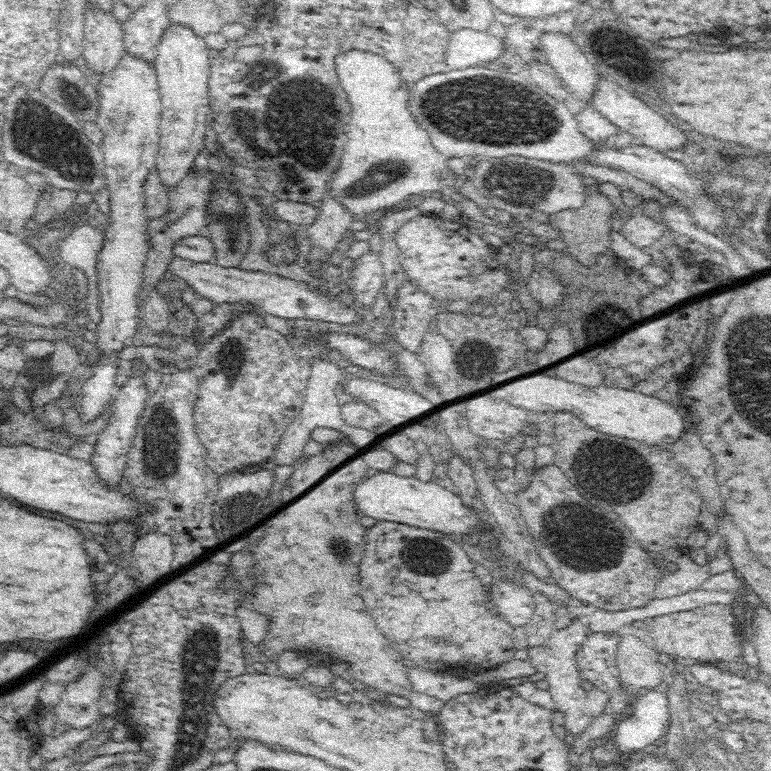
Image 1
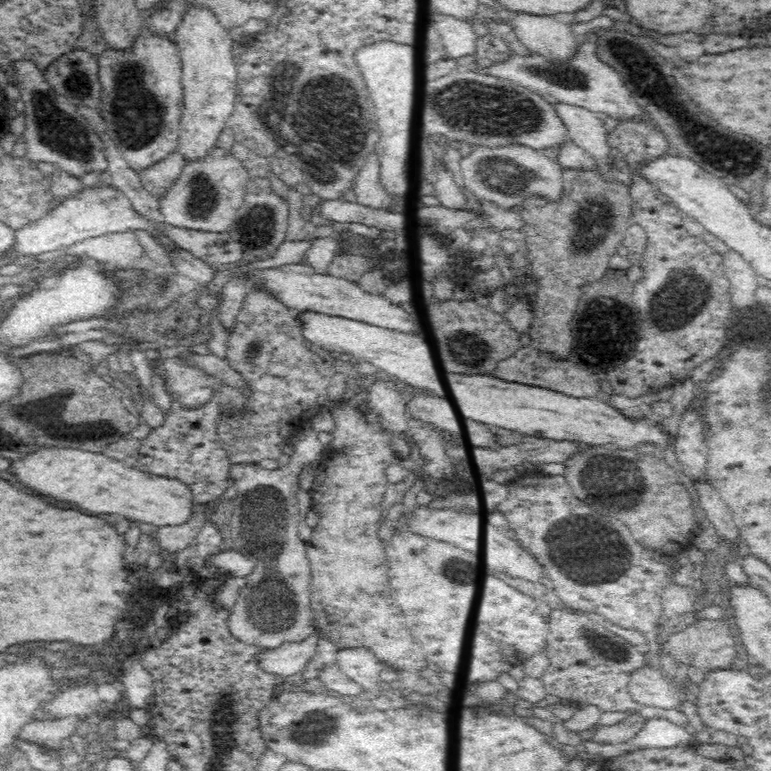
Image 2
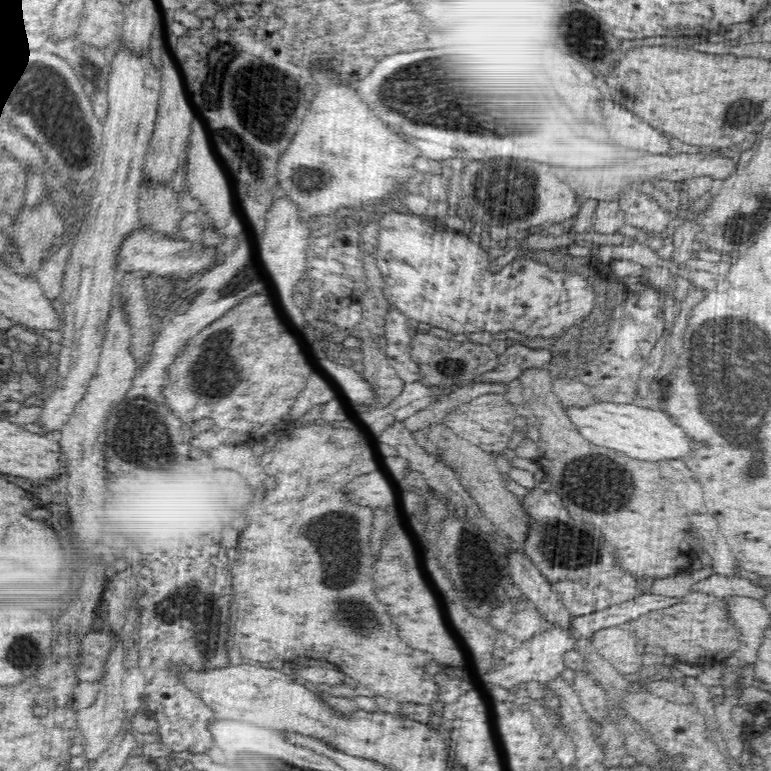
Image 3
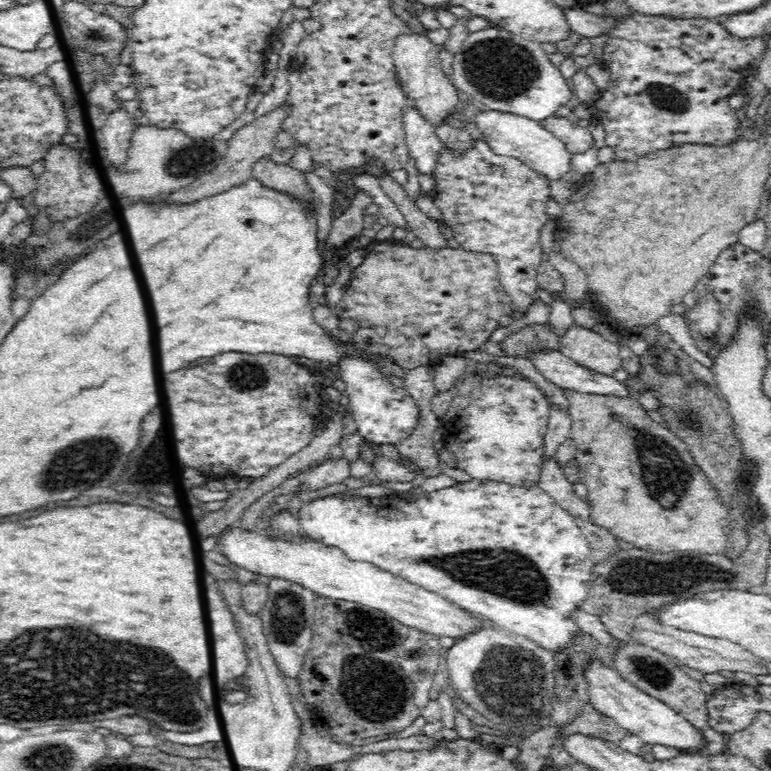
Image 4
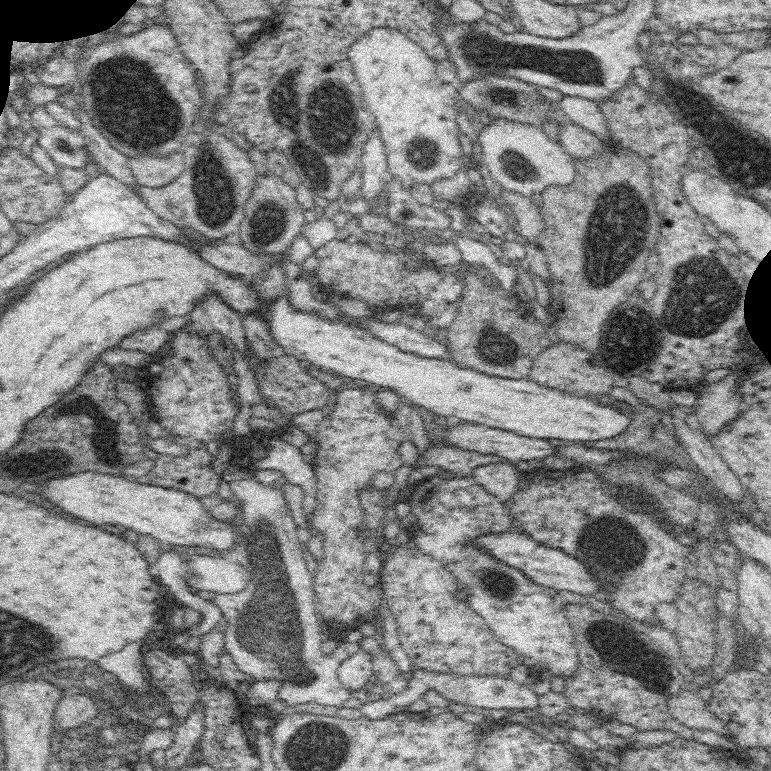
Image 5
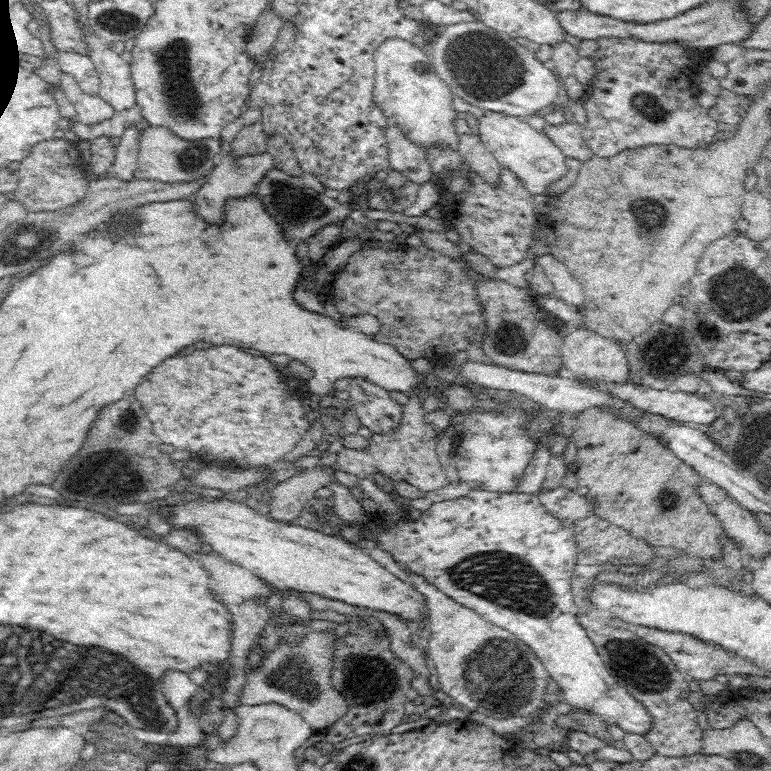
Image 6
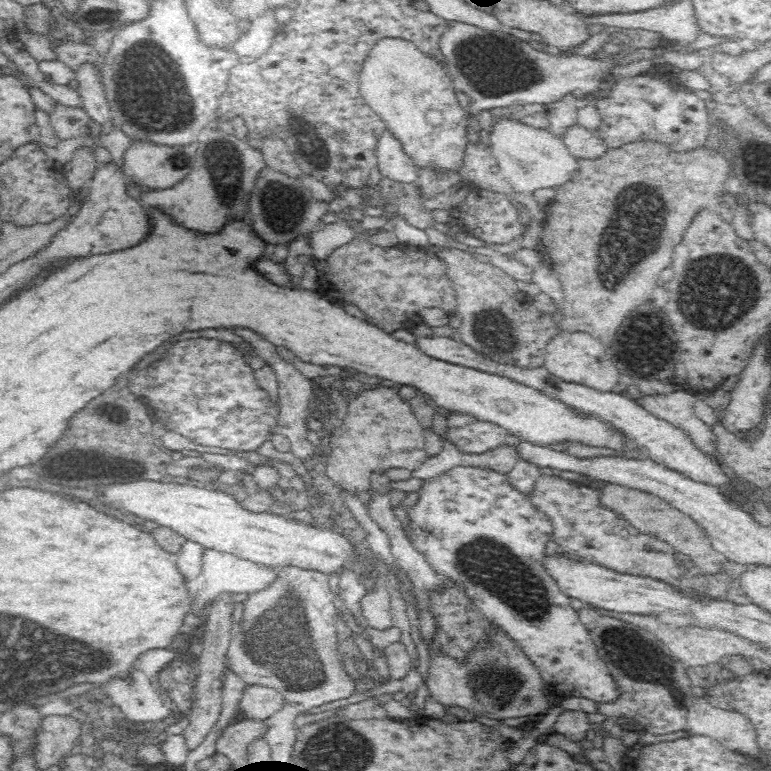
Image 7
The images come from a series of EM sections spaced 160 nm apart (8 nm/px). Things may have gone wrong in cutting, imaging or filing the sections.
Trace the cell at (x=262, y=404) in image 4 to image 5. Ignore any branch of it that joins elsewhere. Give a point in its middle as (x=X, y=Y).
(x=188, y=391)

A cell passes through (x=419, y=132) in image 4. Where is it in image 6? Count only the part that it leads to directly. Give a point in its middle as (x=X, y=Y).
(x=409, y=161)

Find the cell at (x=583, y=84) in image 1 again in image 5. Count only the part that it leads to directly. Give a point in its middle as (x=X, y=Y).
(x=538, y=17)

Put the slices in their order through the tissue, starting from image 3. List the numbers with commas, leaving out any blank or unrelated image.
3, 1, 2, 5, 7, 6, 4

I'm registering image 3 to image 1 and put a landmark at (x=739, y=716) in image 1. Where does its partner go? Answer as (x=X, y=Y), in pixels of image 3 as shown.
(x=744, y=708)

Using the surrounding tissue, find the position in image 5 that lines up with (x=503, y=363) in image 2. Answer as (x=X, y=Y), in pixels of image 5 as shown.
(x=522, y=365)

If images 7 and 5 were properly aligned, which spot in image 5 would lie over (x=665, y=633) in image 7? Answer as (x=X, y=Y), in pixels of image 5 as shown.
(x=664, y=632)

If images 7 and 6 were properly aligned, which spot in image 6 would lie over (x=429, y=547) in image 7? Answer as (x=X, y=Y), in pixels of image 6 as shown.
(x=431, y=561)

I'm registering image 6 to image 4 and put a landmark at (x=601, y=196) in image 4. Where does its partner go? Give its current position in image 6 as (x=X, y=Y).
(x=600, y=198)

